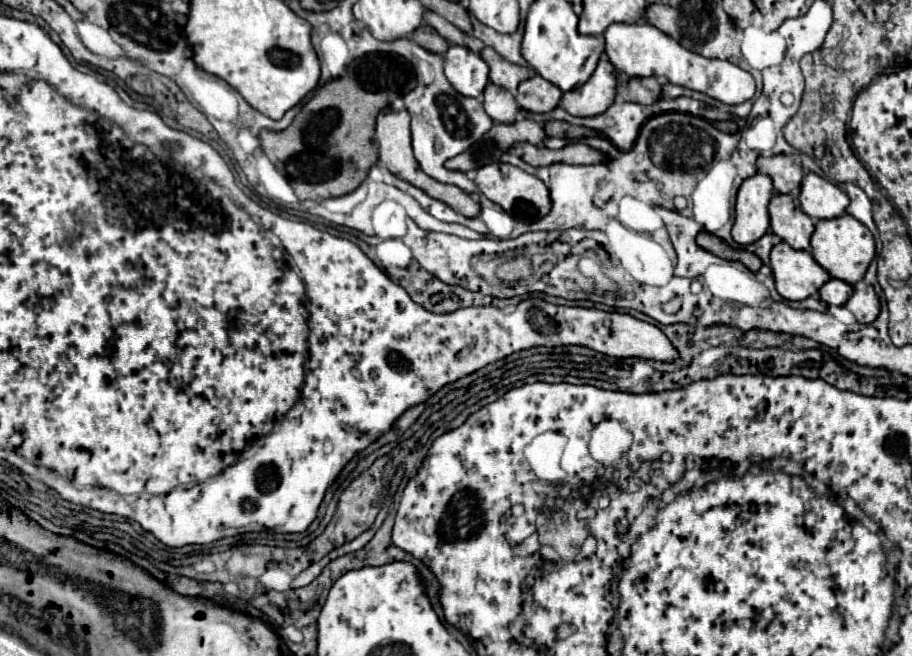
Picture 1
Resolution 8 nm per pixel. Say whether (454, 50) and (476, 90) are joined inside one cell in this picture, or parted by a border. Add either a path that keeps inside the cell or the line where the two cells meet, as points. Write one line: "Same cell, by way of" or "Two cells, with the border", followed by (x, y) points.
Same cell, by way of (462, 58), (467, 89)

